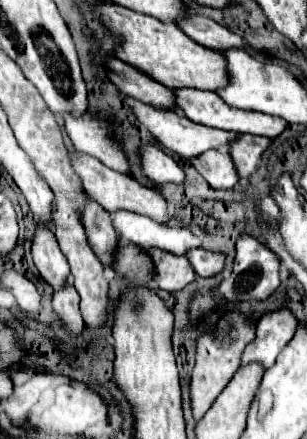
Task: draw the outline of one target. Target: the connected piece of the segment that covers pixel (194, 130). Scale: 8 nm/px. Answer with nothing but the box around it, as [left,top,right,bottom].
[122,96,234,160]

